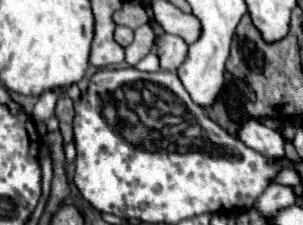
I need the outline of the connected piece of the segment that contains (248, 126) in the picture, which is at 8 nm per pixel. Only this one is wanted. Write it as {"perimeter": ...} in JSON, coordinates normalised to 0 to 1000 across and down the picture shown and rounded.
{"perimeter":[[[818,524],[792,569],[785,569],[785,613],[812,640],[832,649],[838,667],[858,667],[891,711],[931,702],[937,693],[937,622],[931,596],[904,569],[871,560],[851,524]]]}

